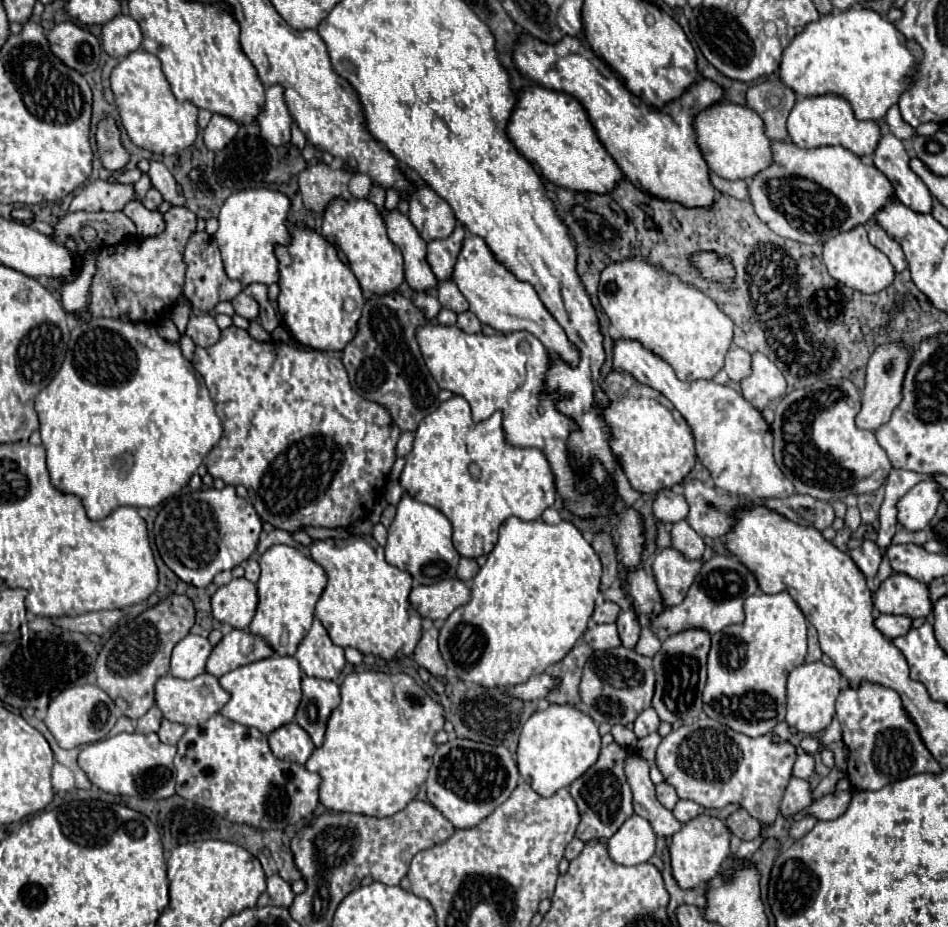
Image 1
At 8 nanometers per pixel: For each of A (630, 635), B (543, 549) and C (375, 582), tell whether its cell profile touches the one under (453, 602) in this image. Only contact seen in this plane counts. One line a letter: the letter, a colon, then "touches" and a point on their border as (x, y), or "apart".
A: apart
B: touches (459, 606)
C: touches (412, 605)

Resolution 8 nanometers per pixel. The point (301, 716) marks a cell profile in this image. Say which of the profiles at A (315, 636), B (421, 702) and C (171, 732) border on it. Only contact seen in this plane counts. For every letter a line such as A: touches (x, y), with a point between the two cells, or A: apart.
A: touches (320, 678)
B: touches (329, 716)
C: apart

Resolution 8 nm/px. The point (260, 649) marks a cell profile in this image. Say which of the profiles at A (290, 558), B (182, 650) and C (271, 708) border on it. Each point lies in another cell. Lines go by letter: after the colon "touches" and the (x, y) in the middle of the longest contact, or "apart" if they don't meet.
A: touches (262, 638)
B: touches (207, 658)
C: touches (244, 664)

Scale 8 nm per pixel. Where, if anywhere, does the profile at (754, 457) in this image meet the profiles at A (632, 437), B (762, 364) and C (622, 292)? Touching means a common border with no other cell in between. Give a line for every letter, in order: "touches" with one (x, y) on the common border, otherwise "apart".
A: touches (669, 403)
B: touches (749, 402)
C: touches (664, 360)

